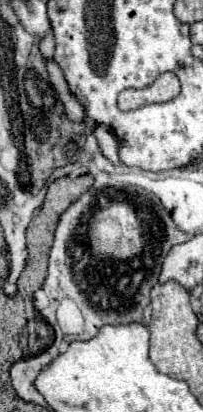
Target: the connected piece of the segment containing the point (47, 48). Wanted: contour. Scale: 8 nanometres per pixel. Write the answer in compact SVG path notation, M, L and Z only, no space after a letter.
M49 29L49 33L47 33L47 35L41 39L39 49L41 49L41 53L43 53L43 57L45 57L45 59L51 59L51 57L53 57L55 43L53 43L53 31L51 31L51 29Z

